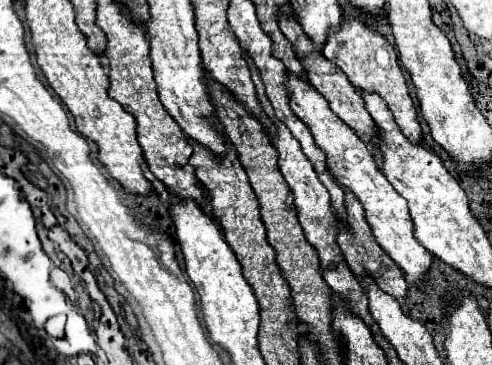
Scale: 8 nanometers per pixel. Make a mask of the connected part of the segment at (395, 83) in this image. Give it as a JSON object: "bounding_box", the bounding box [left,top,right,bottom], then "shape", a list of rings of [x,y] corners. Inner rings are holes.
{"bounding_box":[323,19,421,145],"shape":[[[343,19],[341,31],[331,33],[331,37],[327,39],[327,45],[323,47],[323,57],[333,61],[359,91],[377,93],[387,103],[389,111],[395,117],[395,123],[401,127],[401,133],[413,145],[421,143],[421,125],[417,119],[417,109],[409,97],[409,89],[407,89],[405,77],[401,73],[397,53],[395,53],[393,45],[389,45],[385,41],[385,37],[381,37],[373,29],[367,29],[367,25],[363,21]]]}

